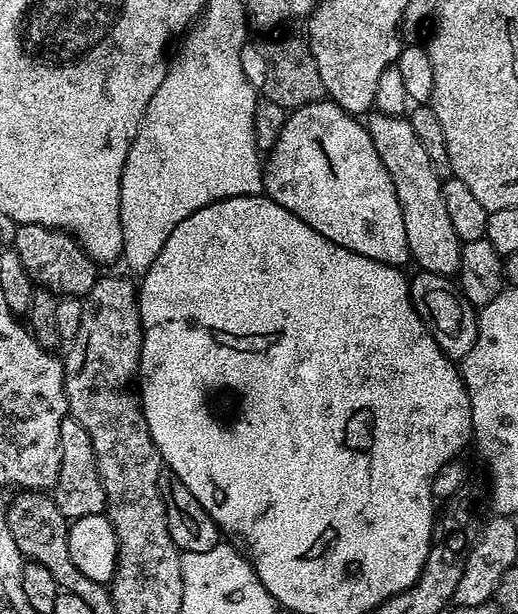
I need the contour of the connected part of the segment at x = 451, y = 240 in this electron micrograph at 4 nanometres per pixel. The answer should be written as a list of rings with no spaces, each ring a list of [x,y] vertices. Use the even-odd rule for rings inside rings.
[[[376,111],[367,118],[366,124],[370,139],[374,139],[374,151],[378,151],[378,159],[382,159],[382,167],[386,167],[390,174],[390,183],[394,183],[402,207],[402,219],[406,223],[408,255],[414,265],[416,261],[415,268],[442,277],[459,274],[462,242],[454,231],[454,223],[450,223],[450,214],[446,212],[442,179],[434,175],[434,163],[430,163],[422,139],[414,135],[411,120],[407,116],[391,117]]]

